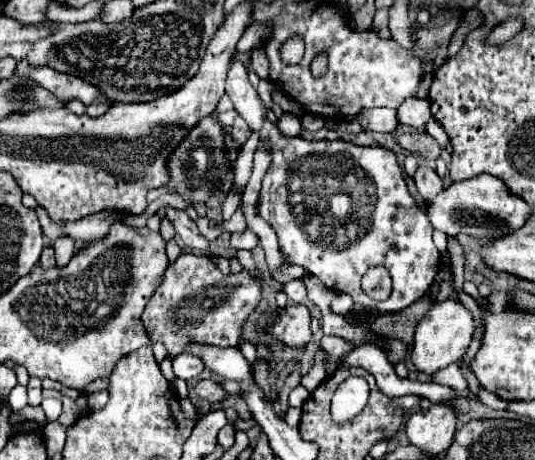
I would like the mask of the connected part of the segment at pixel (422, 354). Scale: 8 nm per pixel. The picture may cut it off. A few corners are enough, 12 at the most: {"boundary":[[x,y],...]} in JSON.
{"boundary":[[437,302],[415,330],[411,360],[435,374],[465,356],[473,314]]}

